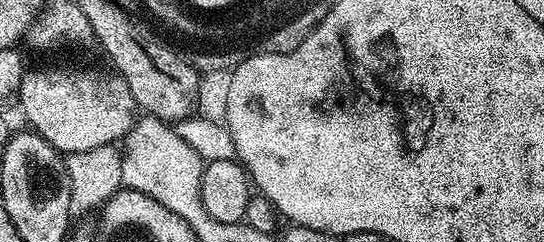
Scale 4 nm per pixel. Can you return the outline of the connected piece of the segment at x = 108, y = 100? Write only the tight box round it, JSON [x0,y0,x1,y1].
[18,67,137,156]

